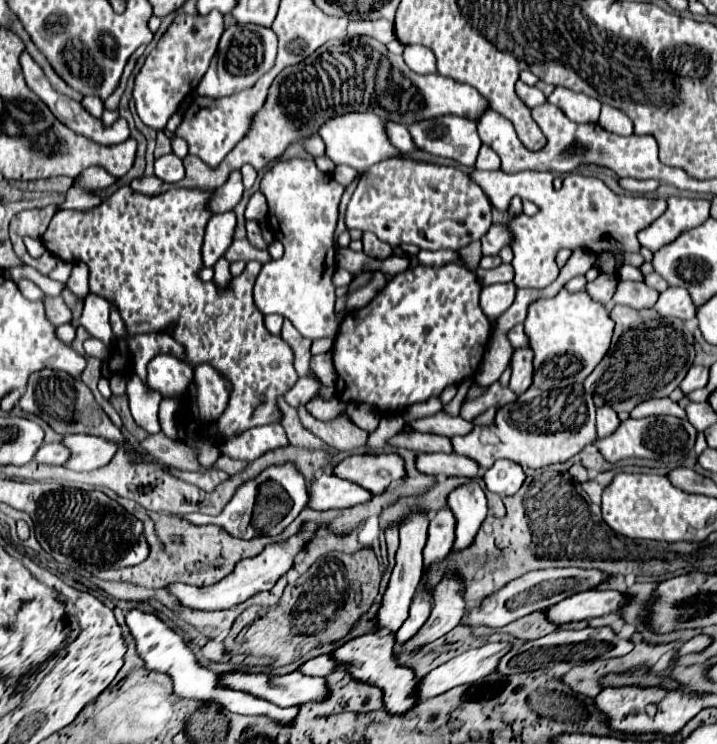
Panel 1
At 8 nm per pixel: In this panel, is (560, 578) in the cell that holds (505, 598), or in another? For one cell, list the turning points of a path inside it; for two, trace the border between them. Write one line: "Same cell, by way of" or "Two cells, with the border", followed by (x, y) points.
Same cell, by way of (532, 580)

